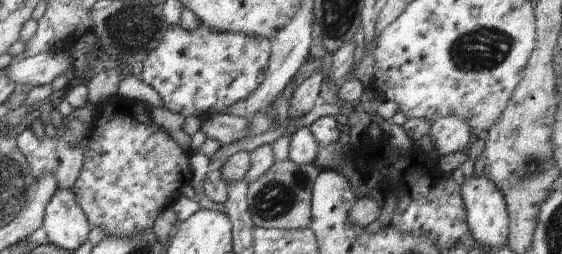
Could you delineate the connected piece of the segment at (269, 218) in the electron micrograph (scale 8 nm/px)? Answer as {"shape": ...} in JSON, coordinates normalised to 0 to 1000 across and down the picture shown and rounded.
{"shape":[[[511,626],[489,638],[457,713],[441,728],[441,835],[457,898],[527,906],[550,898],[555,866],[553,780],[557,724],[568,689],[557,646],[528,650]]]}

